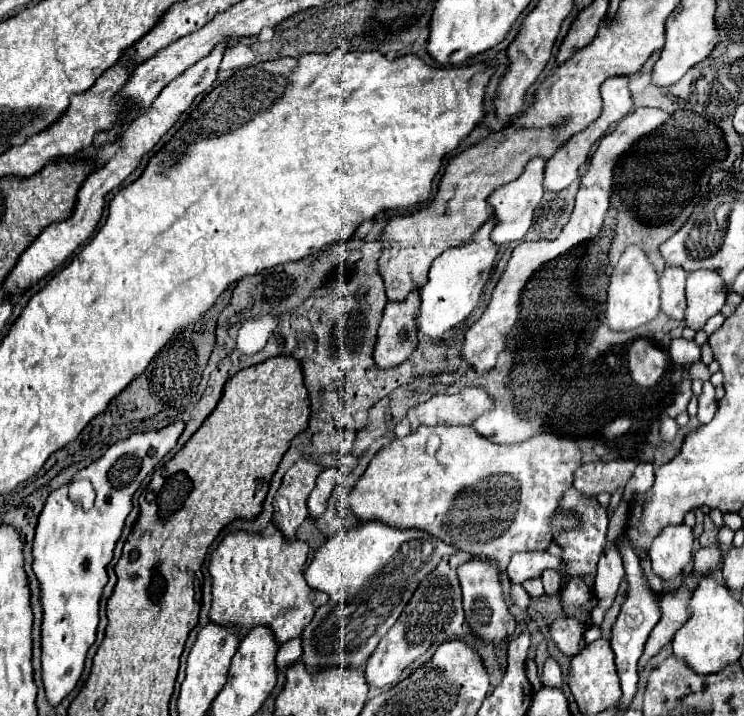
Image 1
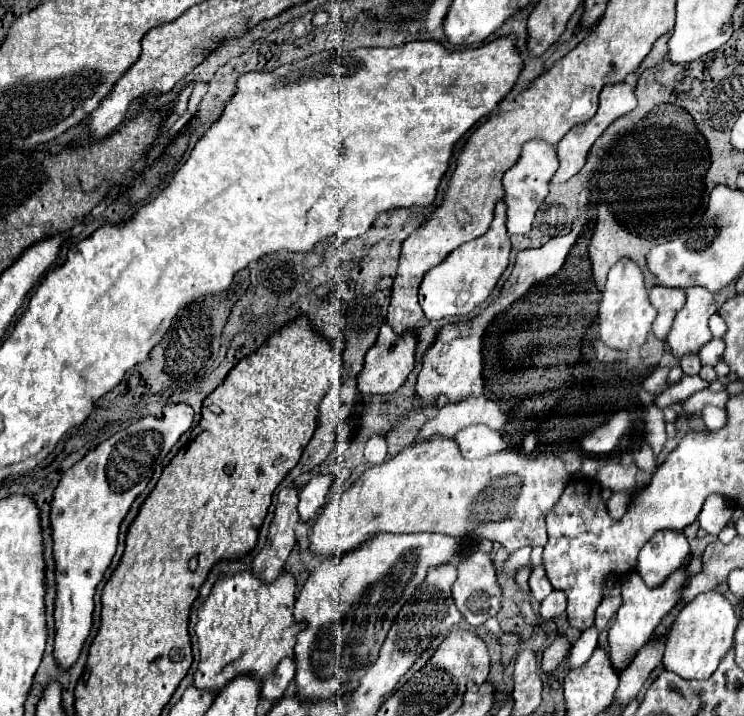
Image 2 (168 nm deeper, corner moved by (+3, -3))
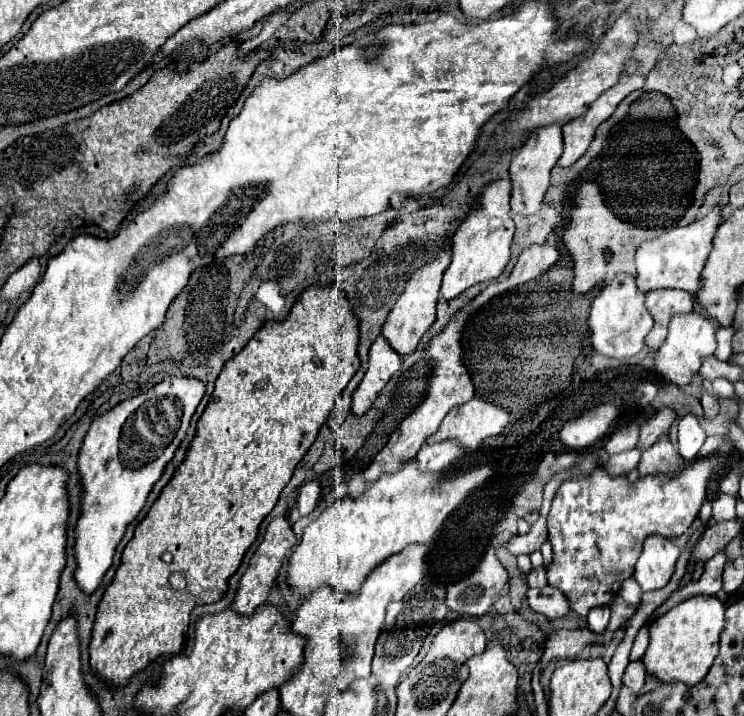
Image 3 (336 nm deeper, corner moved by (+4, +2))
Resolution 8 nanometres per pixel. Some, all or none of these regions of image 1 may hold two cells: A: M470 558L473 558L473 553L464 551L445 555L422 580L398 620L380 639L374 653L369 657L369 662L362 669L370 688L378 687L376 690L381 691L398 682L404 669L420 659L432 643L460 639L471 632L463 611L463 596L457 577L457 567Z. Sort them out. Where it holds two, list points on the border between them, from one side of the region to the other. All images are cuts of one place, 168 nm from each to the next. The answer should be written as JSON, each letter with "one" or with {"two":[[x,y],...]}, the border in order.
{"A":"one"}

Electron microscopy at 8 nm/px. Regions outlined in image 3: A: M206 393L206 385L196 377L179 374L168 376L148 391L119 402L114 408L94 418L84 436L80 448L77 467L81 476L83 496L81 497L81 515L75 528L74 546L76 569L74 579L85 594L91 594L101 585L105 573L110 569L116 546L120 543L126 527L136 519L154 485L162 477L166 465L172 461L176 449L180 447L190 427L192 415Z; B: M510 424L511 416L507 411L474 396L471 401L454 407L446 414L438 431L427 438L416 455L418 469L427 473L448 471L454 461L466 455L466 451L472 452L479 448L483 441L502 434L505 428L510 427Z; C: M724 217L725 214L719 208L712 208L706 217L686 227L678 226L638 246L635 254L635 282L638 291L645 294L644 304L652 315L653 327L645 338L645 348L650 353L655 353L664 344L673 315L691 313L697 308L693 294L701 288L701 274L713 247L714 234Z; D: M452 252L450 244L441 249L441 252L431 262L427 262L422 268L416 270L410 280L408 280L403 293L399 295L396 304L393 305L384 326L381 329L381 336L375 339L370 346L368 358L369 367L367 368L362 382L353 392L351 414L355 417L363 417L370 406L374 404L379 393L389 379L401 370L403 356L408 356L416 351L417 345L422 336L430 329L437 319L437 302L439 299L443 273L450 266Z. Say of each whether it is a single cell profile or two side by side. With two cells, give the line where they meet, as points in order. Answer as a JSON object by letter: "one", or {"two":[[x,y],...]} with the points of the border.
{"A":"one","B":{"two":[[425,444],[434,444],[441,440],[454,439],[465,451]]},"C":{"two":[[645,294],[650,290],[666,287],[680,288],[692,294]]},"D":{"two":[[380,336],[383,336],[402,356]]}}

